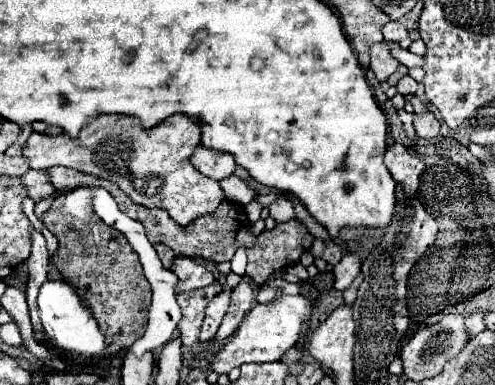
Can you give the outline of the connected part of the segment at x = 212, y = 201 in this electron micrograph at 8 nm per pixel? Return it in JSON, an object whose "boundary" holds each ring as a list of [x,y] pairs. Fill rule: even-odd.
{"boundary":[[[103,115],[83,127],[77,139],[71,139],[67,133],[31,133],[23,145],[23,157],[31,161],[33,169],[61,165],[107,179],[119,185],[135,203],[143,207],[161,207],[177,225],[185,227],[213,213],[225,199],[219,183],[203,177],[203,173],[191,165],[191,155],[199,145],[201,127],[187,115],[171,115],[151,129],[143,129],[141,121],[131,115]]]}

